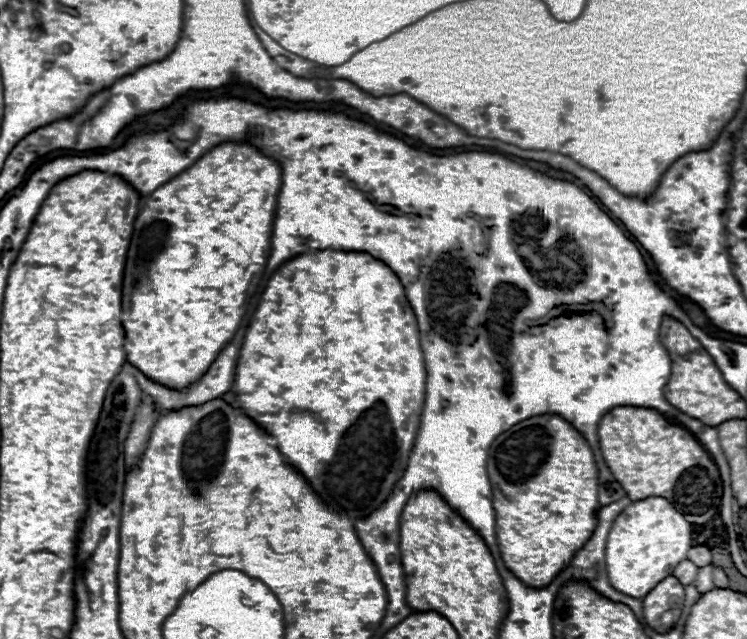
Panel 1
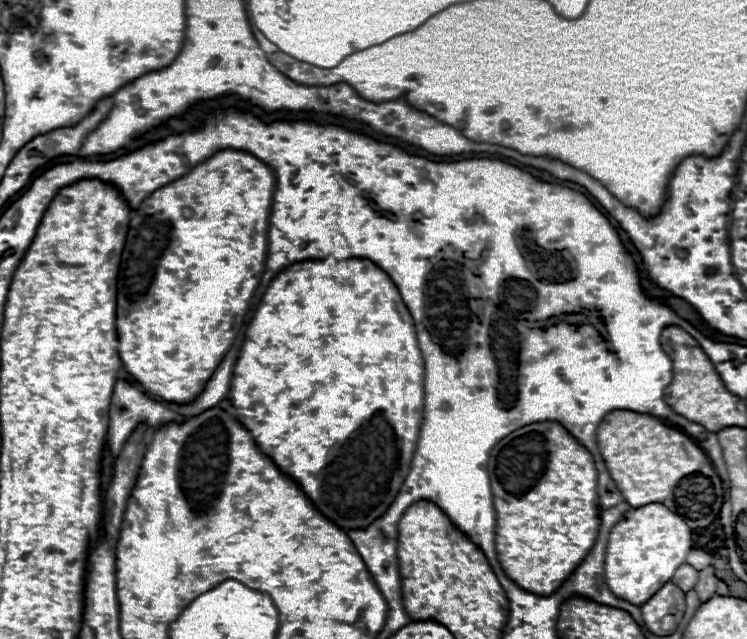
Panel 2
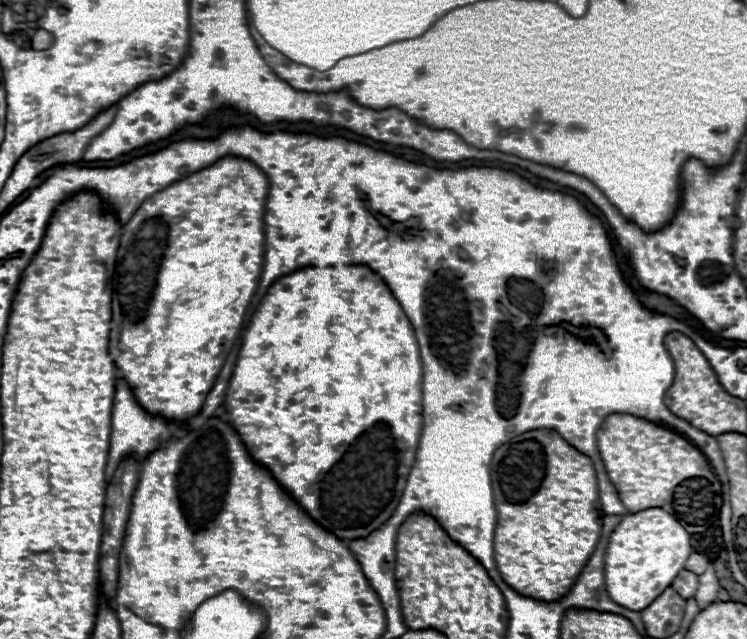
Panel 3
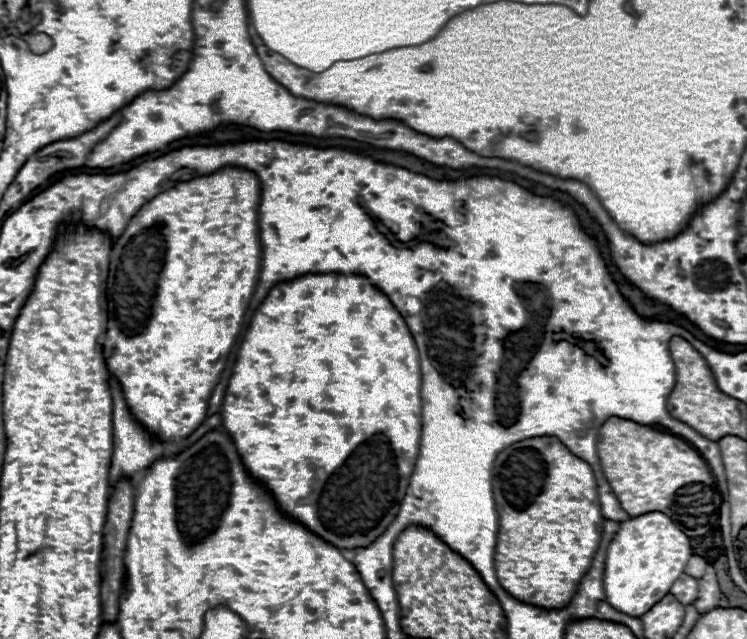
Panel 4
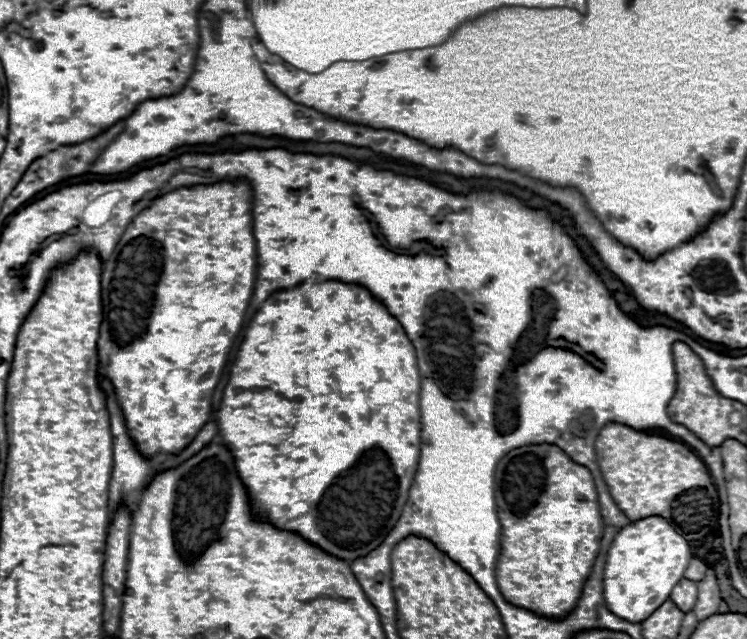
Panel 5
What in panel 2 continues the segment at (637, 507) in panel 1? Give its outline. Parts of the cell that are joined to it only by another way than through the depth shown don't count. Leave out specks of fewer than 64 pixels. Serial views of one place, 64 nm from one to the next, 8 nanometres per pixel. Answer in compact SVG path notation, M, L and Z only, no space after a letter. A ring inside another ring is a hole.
M644 504L624 512L620 522L610 530L606 544L606 584L618 596L632 604L644 604L660 590L674 572L686 562L692 550L690 528L664 504Z

